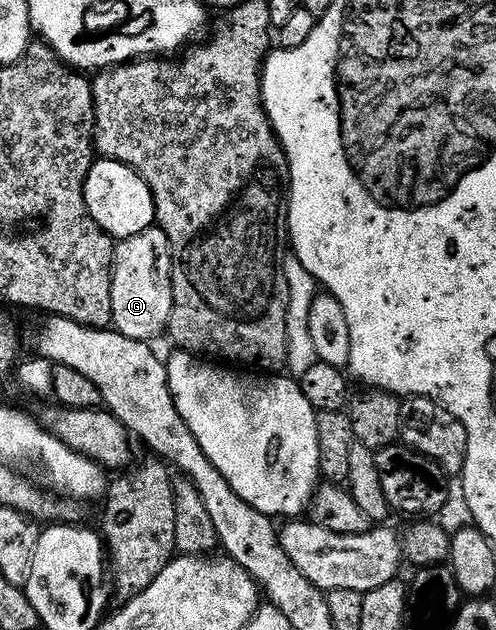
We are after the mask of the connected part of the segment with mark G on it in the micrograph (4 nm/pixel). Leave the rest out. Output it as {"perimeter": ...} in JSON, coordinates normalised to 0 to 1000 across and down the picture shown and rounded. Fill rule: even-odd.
{"perimeter":[[[319,359],[286,363],[262,376],[240,381],[226,395],[226,444],[222,446],[222,490],[226,519],[264,538],[306,541],[315,530],[339,516],[347,479],[347,397],[339,392],[335,370]]]}

